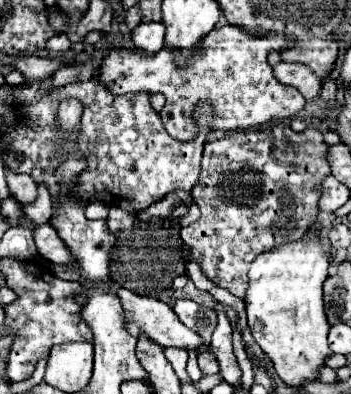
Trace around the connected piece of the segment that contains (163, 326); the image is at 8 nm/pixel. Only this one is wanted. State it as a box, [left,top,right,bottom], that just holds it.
[113,284,203,350]

